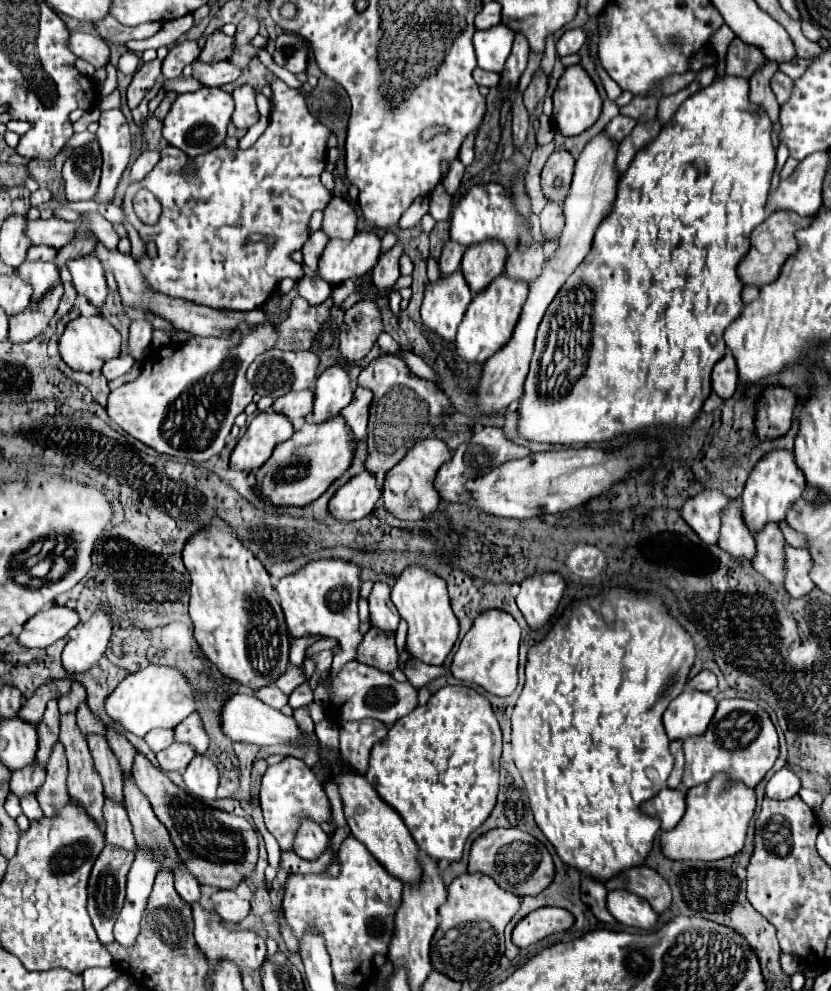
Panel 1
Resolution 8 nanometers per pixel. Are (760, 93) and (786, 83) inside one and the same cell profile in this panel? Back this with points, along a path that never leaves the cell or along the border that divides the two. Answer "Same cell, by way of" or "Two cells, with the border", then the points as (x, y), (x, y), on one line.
Two cells, with the border (779, 70), (773, 75), (773, 78), (770, 82), (770, 86), (773, 90), (773, 93), (775, 94), (775, 97), (777, 98), (777, 101), (780, 104)

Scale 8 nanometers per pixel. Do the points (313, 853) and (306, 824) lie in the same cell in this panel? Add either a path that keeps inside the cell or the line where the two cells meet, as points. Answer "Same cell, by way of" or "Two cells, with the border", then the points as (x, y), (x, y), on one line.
Same cell, by way of (303, 839)

